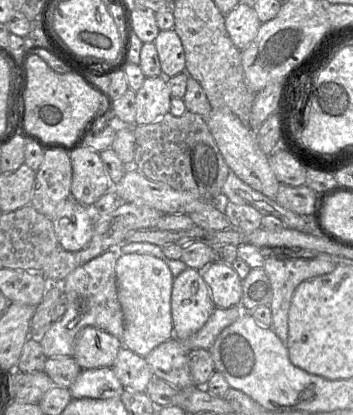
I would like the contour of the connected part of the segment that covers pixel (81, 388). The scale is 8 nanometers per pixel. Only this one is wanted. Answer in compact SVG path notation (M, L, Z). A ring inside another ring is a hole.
M112 367L82 370L69 388L73 399L121 398L124 387Z

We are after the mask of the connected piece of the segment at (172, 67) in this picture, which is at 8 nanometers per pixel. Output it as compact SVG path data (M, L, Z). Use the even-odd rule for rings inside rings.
M174 29L160 30L154 40L162 67L162 75L171 78L186 72L185 51Z

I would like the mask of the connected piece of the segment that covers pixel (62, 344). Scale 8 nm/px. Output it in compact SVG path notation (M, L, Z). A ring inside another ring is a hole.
M120 248L108 250L76 268L62 281L61 288L66 299L65 314L60 320L54 321L43 335L30 336L38 338L47 358L73 357L74 341L77 334L89 326L99 328L122 341L124 334L124 315L118 299L116 280L116 262L120 256L122 256L120 255Z

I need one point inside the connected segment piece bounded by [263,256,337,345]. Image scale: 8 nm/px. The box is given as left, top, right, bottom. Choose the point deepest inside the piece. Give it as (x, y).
(285, 273)

